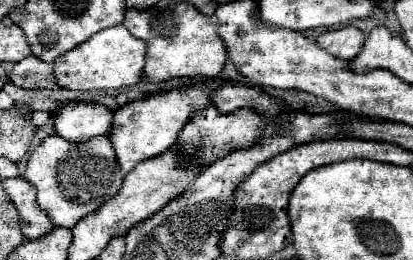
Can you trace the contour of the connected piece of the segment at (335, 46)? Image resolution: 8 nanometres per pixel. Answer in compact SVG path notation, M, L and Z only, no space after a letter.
M341 27L337 31L327 31L323 33L317 43L327 51L331 53L333 57L337 59L353 59L361 49L363 49L363 43L365 43L365 33L355 29L355 27Z

